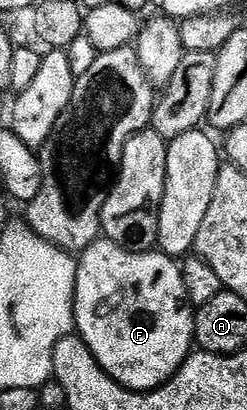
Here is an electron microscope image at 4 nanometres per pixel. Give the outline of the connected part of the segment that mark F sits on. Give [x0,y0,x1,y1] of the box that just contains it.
[76,238,196,392]

